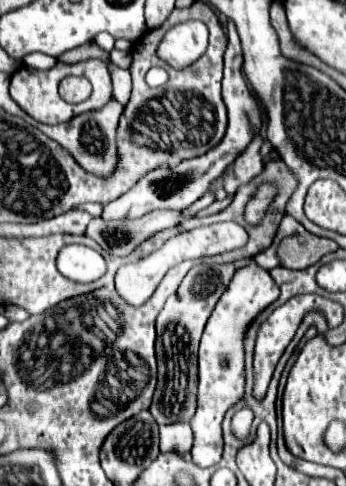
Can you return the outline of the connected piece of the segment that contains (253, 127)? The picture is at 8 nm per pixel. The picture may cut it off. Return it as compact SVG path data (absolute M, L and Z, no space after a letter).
M232 19L226 21L228 29L228 49L224 53L224 79L222 79L222 97L228 107L228 129L224 139L210 149L208 153L182 161L174 167L158 167L144 175L128 193L118 197L116 201L108 203L104 207L102 217L104 219L136 219L152 211L154 207L170 207L170 209L186 209L194 201L198 201L208 189L210 183L214 183L230 165L236 161L236 157L246 149L246 145L252 141L256 133L262 133L264 127L264 111L260 107L260 101L256 93L246 87L246 79L242 75L242 49L240 49L240 39L236 33L236 25Z

